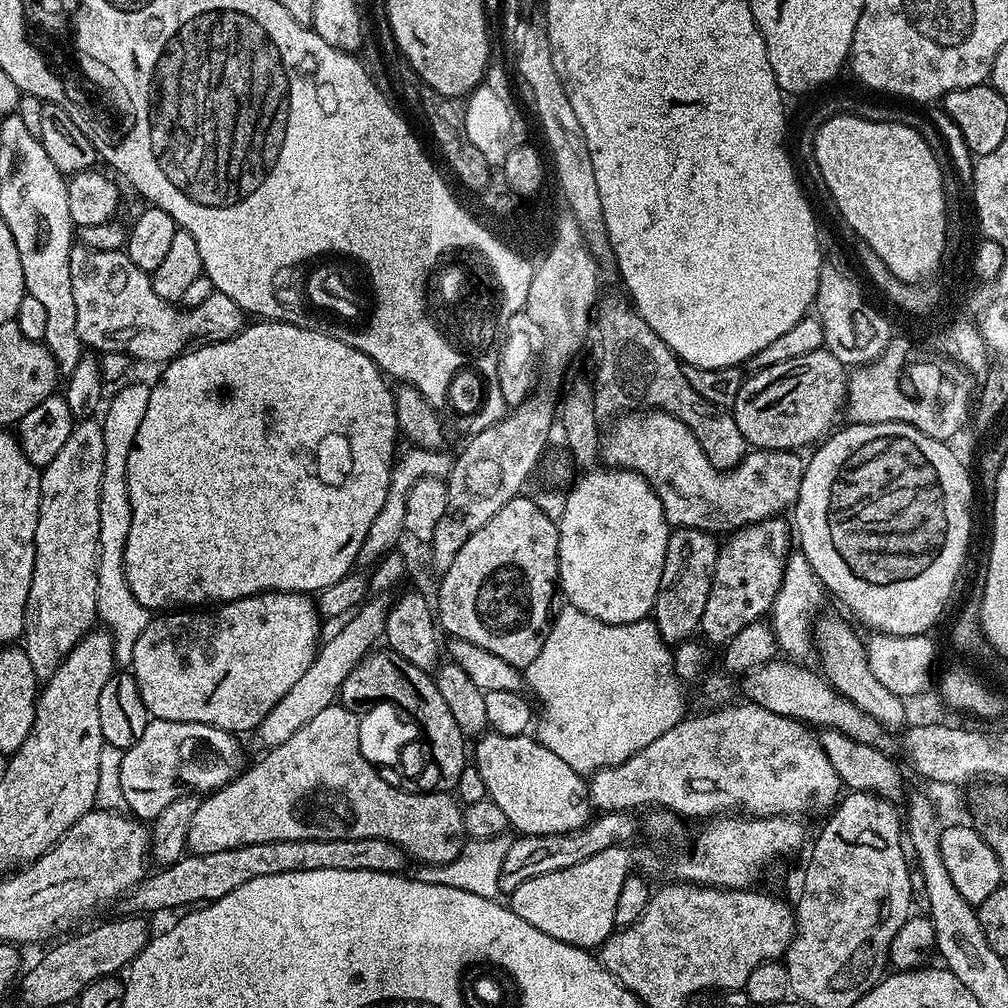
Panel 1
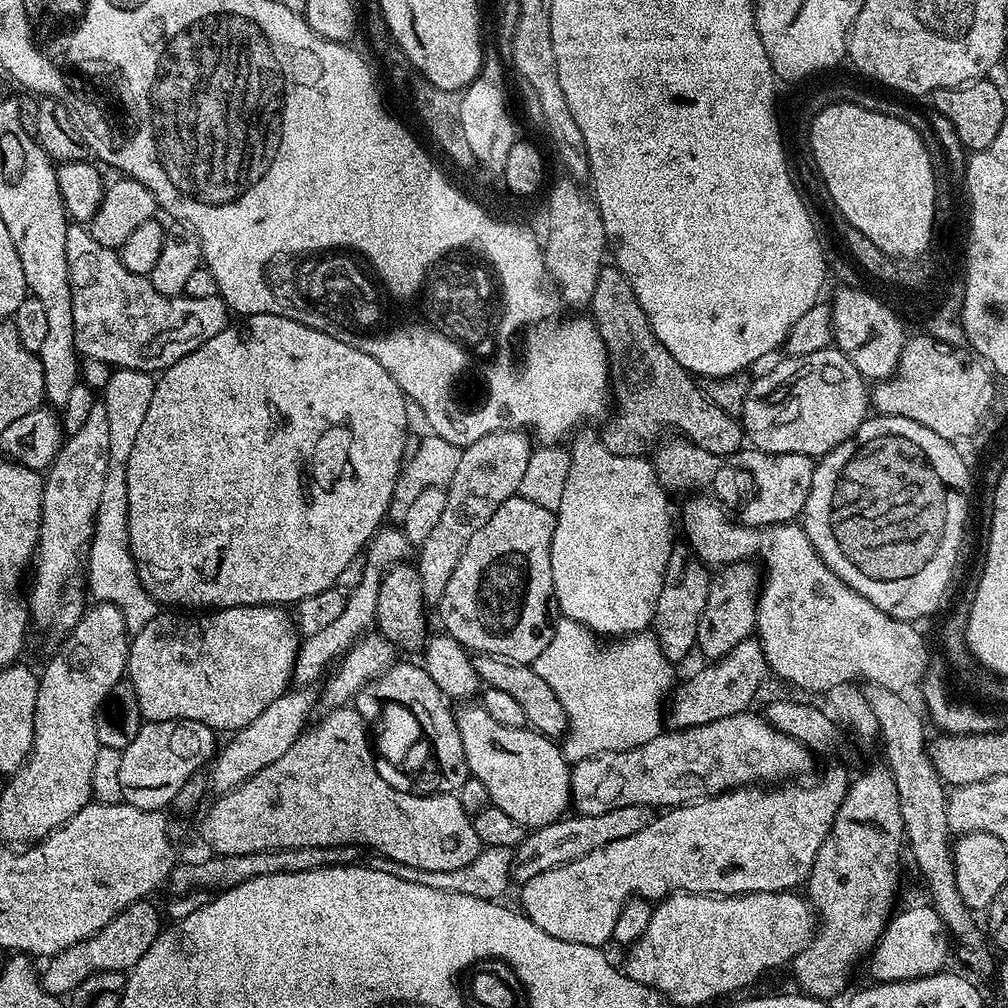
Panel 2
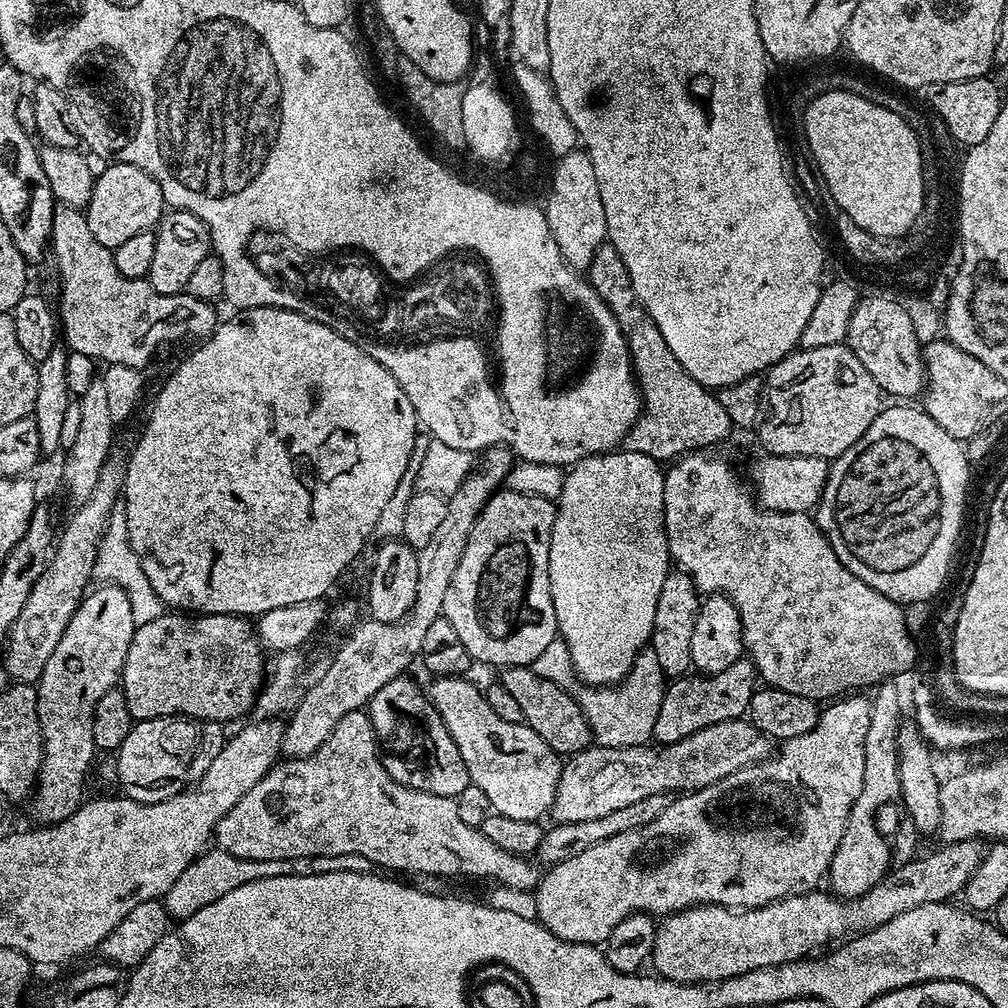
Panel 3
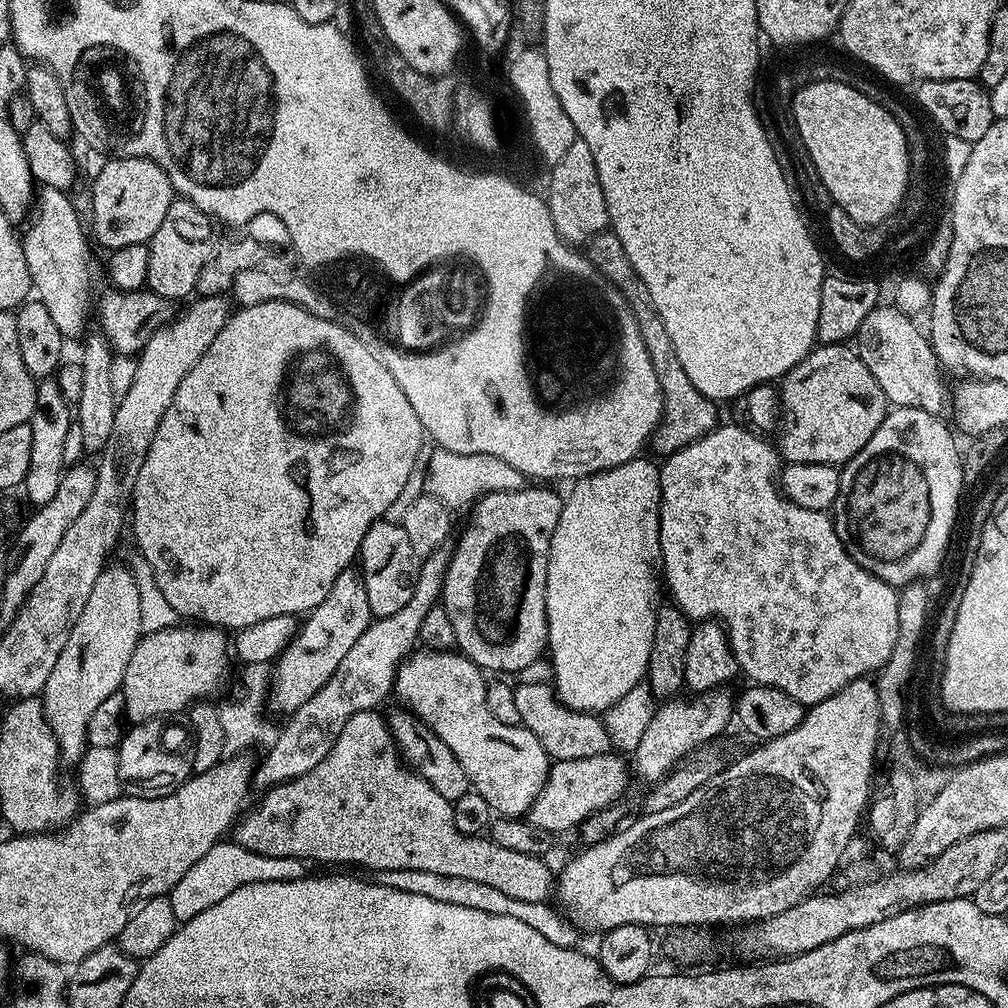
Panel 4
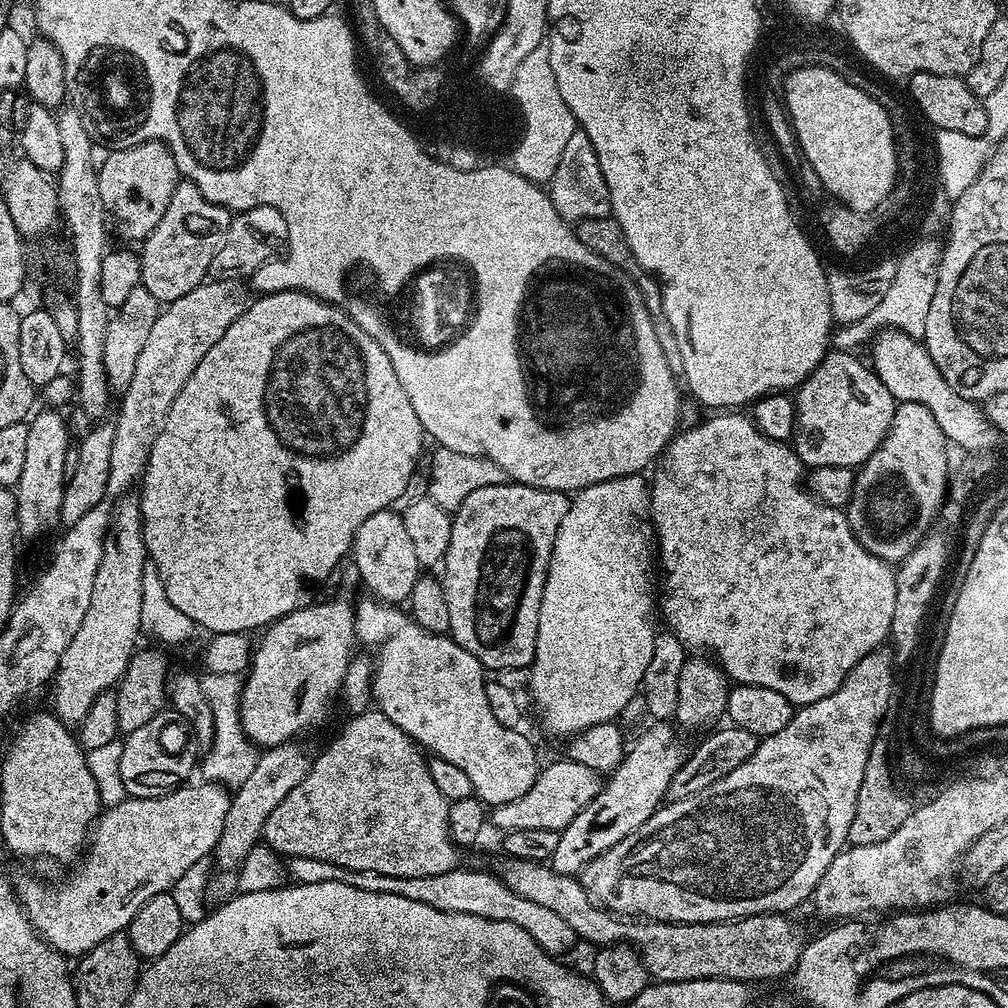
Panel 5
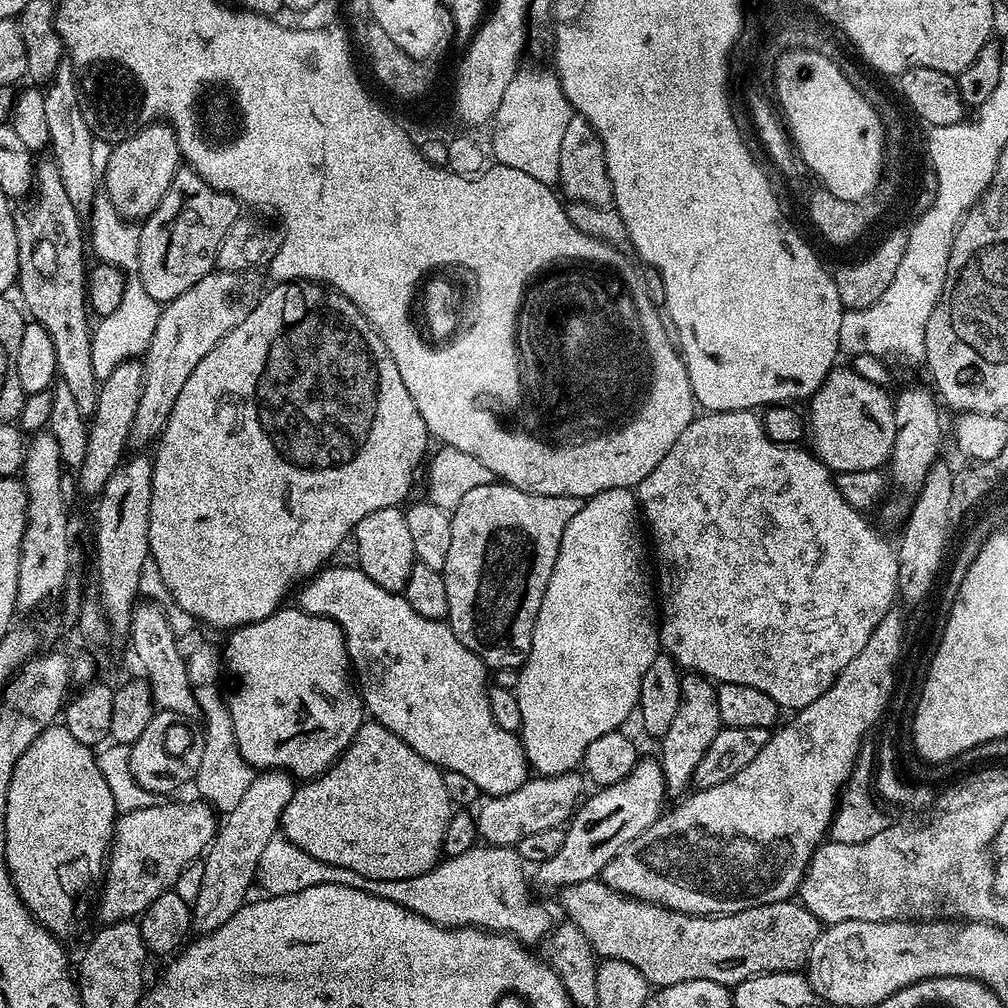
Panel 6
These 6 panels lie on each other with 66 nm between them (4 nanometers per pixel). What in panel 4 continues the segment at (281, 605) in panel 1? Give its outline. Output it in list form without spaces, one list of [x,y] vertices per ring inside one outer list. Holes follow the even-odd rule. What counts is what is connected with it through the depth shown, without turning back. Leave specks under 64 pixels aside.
[[[177,626],[149,632],[141,635],[130,662],[126,665],[126,674],[122,691],[124,693],[124,714],[133,725],[147,720],[168,718],[171,712],[183,713],[193,702],[204,702],[219,690],[228,676],[228,656],[230,660],[230,640],[223,631],[215,626]]]

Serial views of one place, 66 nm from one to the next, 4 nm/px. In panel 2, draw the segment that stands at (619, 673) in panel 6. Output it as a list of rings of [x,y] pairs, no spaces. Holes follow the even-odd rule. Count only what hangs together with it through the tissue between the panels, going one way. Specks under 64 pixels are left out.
[[[592,430],[577,431],[571,441],[570,474],[566,474],[566,486],[558,490],[560,505],[554,508],[556,525],[550,546],[554,604],[560,607],[561,617],[586,626],[597,637],[623,638],[651,625],[658,594],[662,594],[666,562],[670,562],[674,547],[669,493],[660,484],[651,459],[610,454],[599,435],[588,431]]]

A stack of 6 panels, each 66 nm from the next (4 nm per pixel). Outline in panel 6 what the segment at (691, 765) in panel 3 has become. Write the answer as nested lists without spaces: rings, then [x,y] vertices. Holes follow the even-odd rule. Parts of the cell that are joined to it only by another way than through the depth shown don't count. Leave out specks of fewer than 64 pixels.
[[[565,772],[563,776],[536,774],[522,786],[518,786],[518,790],[510,790],[510,794],[485,799],[479,805],[480,812],[475,813],[479,839],[492,846],[514,846],[519,840],[526,838],[526,834],[561,827],[581,803],[578,777],[576,772]]]

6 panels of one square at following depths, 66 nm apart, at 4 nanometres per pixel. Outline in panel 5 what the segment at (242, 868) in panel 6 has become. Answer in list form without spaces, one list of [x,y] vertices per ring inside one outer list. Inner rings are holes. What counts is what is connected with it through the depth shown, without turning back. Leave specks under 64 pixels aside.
[[[289,742],[261,751],[250,778],[246,778],[246,782],[242,782],[239,788],[231,793],[232,801],[226,814],[226,826],[222,826],[222,838],[218,838],[214,853],[216,873],[208,886],[208,895],[213,901],[223,902],[237,891],[237,873],[250,850],[261,843],[266,820],[270,818],[270,814],[274,814],[278,802],[282,802],[282,798],[286,798],[286,794],[290,794],[290,790],[294,790],[294,786],[298,786],[312,769],[310,756],[298,745],[299,743]]]

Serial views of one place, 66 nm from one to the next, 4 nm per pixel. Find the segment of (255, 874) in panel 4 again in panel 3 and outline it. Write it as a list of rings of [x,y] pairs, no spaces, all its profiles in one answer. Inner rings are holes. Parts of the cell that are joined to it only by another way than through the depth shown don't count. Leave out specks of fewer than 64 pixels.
[[[213,847],[205,851],[201,862],[193,862],[170,886],[170,890],[162,903],[168,909],[168,915],[173,921],[179,922],[190,918],[190,914],[198,914],[202,906],[210,906],[210,902],[218,902],[230,890],[238,890],[238,886],[246,886],[246,882],[254,882],[262,878],[274,878],[275,876],[291,876],[294,872],[294,864],[291,860],[247,860],[246,858],[234,858],[234,854],[226,854],[222,849]]]

